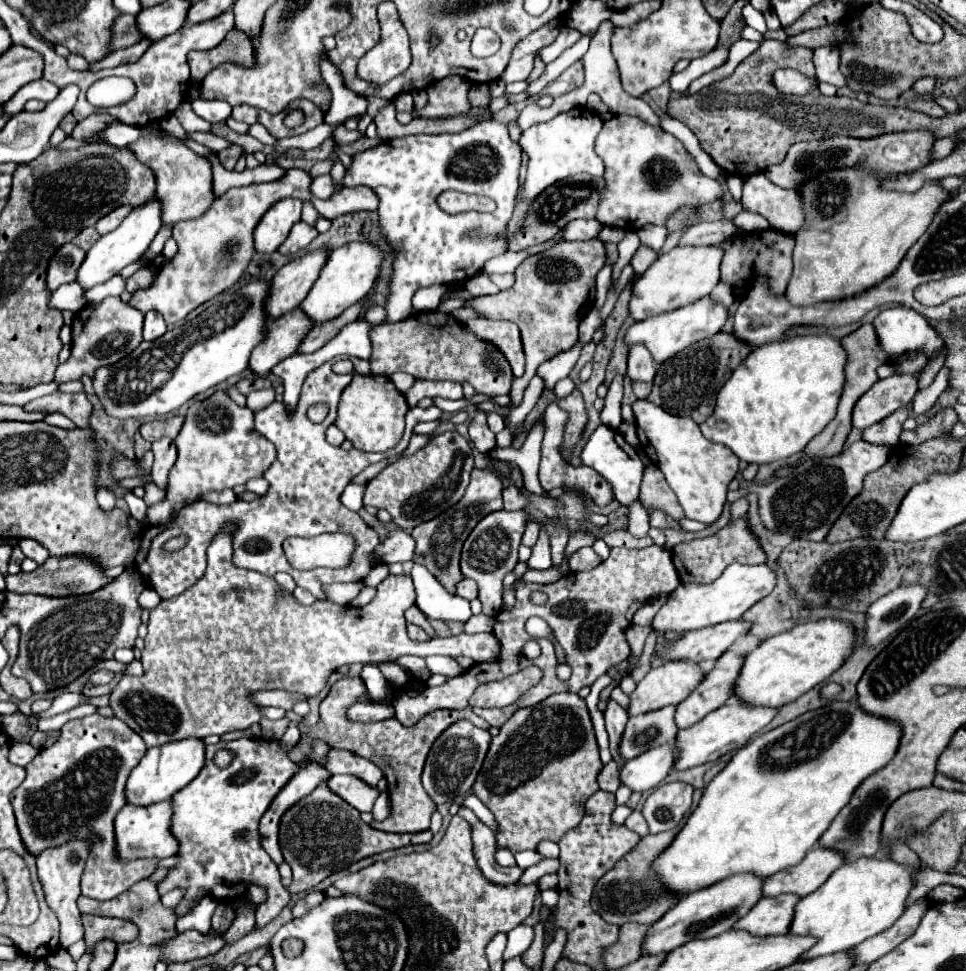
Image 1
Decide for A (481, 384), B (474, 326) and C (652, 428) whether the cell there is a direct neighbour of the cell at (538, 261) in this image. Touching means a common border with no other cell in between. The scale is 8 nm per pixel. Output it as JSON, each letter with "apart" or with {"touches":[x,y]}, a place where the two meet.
{"A":{"touches":[511,386]},"B":{"touches":[520,339]},"C":"apart"}

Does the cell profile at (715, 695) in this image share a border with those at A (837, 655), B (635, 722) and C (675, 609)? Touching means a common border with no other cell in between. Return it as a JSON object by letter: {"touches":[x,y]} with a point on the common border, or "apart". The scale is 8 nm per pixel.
{"A":{"touches":[737,677]},"B":{"touches":[674,718]},"C":"apart"}

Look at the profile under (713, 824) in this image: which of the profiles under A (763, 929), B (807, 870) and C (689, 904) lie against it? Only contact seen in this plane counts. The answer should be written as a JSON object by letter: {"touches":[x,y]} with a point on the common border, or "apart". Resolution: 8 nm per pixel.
{"A":"apart","B":{"touches":[792,865]},"C":{"touches":[723,879]}}

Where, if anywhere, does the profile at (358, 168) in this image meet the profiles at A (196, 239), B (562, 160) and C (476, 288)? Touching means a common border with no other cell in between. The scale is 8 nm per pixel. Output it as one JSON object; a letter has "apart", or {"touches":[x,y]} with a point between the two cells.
{"A":{"touches":[340,189]},"B":{"touches":[517,192]},"C":{"touches":[469,279]}}

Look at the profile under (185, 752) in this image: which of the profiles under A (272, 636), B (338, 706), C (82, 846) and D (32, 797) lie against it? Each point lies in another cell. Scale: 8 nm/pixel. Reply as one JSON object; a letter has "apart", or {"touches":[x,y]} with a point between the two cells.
{"A":{"touches":[176,740]},"B":"apart","C":"apart","D":{"touches":[129,776]}}

